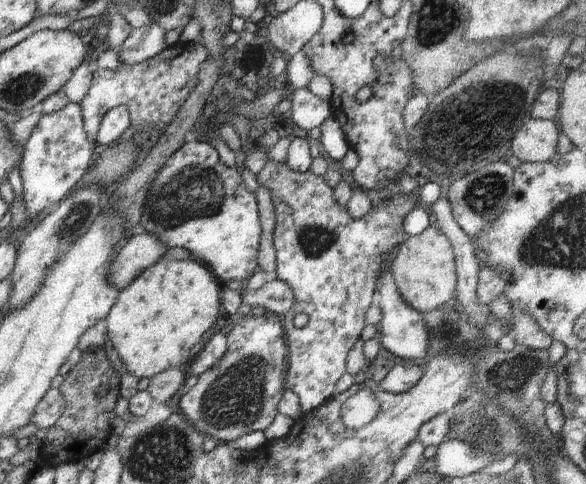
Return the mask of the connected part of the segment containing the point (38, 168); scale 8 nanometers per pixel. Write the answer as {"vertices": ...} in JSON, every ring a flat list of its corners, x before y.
{"vertices":[[68,103,66,108,42,115,38,124,34,127,30,138,23,144,19,169,23,180,23,201,27,208,27,216,30,220,39,220,47,212,56,207,74,190,75,184,83,177,83,174,92,165,91,156,97,144,91,143,86,136,81,113,81,106,76,103]]}

